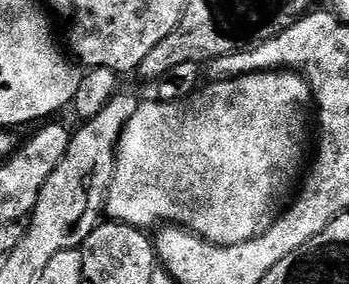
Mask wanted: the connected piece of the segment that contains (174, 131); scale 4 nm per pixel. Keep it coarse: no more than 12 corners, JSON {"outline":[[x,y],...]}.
{"outline":[[287,68],[140,101],[106,217],[212,246],[296,189],[311,86]]}

